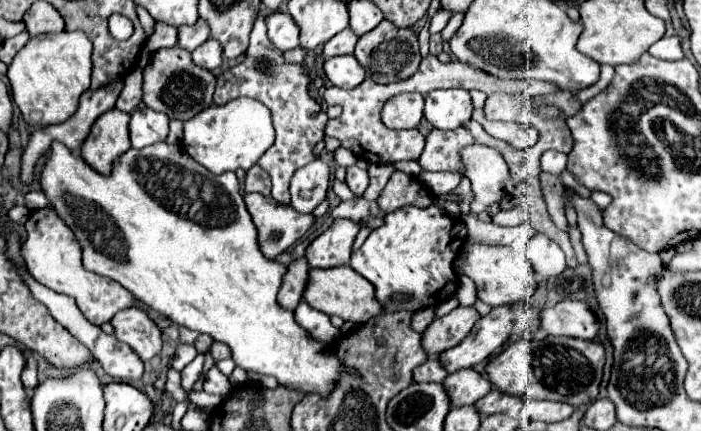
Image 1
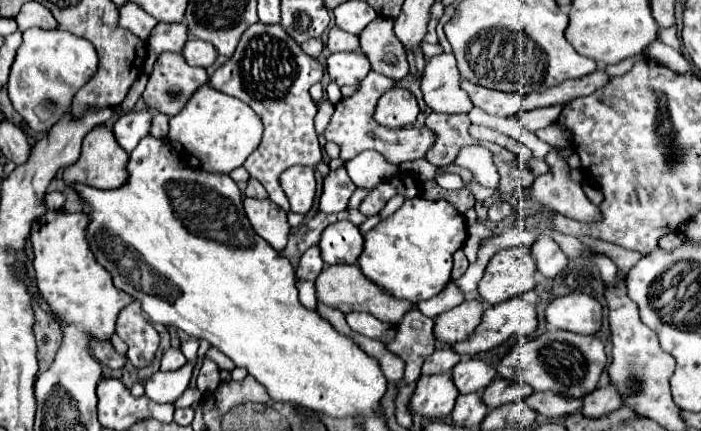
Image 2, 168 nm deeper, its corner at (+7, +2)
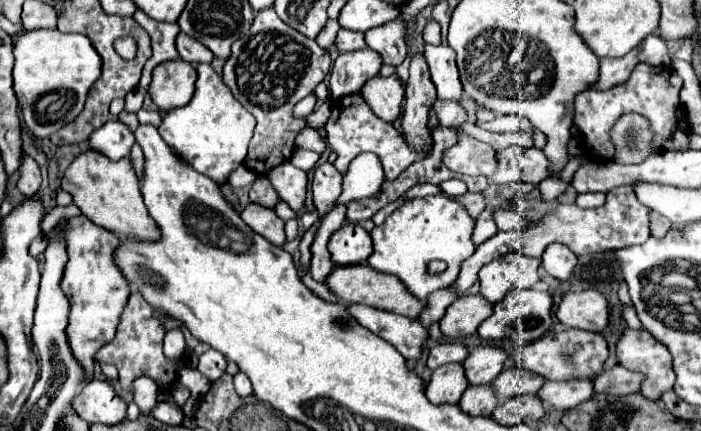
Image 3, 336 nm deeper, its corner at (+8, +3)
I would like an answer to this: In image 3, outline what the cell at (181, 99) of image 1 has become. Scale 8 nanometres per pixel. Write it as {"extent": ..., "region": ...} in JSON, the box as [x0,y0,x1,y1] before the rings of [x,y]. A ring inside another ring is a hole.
{"extent":[150,60,196,110],"region":[[[184,60],[164,62],[154,68],[150,96],[162,110],[174,110],[184,106],[194,96],[196,70]]]}

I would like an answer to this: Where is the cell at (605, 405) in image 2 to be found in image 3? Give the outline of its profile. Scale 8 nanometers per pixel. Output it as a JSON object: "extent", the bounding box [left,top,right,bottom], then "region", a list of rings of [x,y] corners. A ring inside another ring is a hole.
{"extent":[594,364,644,396],"region":[[[616,364],[612,370],[602,372],[598,378],[594,378],[596,392],[614,394],[614,396],[626,396],[640,390],[644,376],[638,372],[630,372],[624,366]]]}

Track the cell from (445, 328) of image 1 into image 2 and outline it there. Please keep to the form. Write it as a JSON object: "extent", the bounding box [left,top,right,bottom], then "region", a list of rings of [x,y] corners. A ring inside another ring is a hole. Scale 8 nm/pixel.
{"extent":[433,301,483,345],"region":[[[463,301],[455,309],[449,309],[447,313],[435,317],[435,329],[433,329],[435,339],[449,345],[467,339],[481,323],[481,315],[483,315],[483,303]]]}

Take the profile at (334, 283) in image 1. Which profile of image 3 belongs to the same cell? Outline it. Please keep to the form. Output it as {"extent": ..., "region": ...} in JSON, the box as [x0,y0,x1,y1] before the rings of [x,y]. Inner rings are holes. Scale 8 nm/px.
{"extent":[326,264,426,318],"region":[[[368,264],[338,266],[328,276],[326,284],[346,304],[368,304],[368,306],[388,310],[388,312],[396,312],[396,314],[402,314],[402,316],[408,316],[408,318],[420,318],[422,310],[426,308],[426,302],[412,296],[396,276],[382,274],[382,272],[374,270],[374,268],[370,268]]]}

